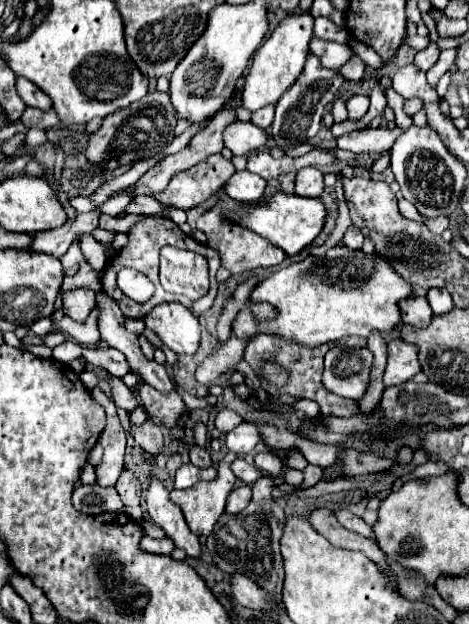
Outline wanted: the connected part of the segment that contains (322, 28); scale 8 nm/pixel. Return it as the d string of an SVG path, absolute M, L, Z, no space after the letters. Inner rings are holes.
M316 18L314 36L324 40L334 40L334 42L340 42L340 44L344 44L344 42L348 44L348 32L344 28L340 28L340 26L336 26L328 18Z

